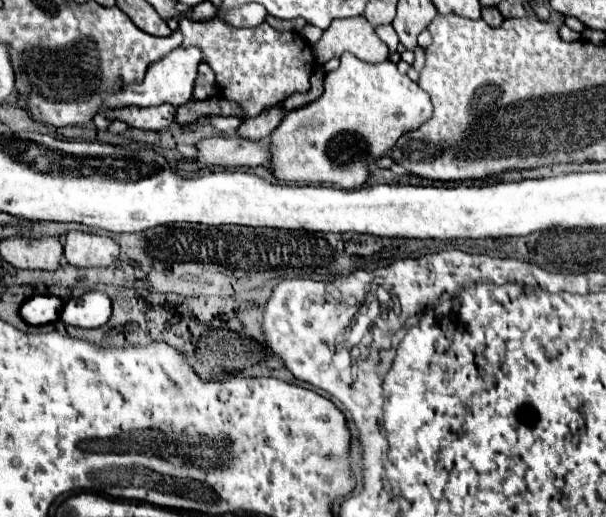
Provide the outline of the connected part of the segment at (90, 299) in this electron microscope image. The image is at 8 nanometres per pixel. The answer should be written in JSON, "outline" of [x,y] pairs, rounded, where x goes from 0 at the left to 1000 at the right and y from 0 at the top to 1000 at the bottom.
{"outline":[[[147,563],[130,578],[114,578],[101,617],[127,632],[167,632],[183,613],[183,578],[170,563]]]}

